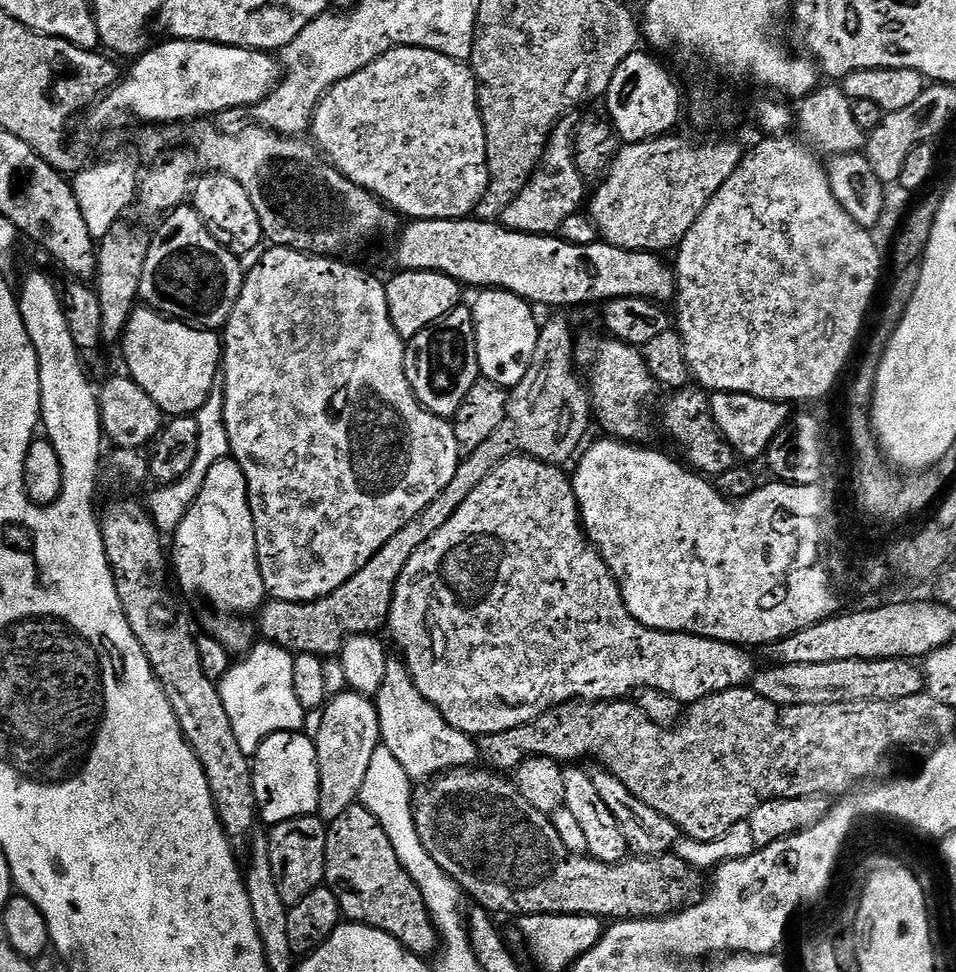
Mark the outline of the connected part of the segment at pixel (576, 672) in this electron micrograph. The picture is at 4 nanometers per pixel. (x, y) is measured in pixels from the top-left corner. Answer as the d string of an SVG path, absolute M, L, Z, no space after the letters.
M513 454L507 460L501 460L499 464L496 465L496 469L486 477L486 479L478 485L475 490L469 494L461 505L454 510L452 517L442 526L436 533L434 537L436 540L432 540L432 544L436 544L436 556L432 556L432 560L440 560L438 566L444 566L444 564L458 564L458 576L454 576L454 584L456 584L456 592L460 590L460 600L454 600L458 602L458 608L452 608L450 606L434 606L430 605L430 615L427 618L428 629L430 628L430 634L432 636L432 652L436 656L437 660L444 664L444 668L450 666L450 662L458 662L460 660L460 648L466 648L470 644L460 644L460 628L492 628L492 668L500 668L500 729L510 730L508 724L515 724L516 727L522 726L523 724L529 724L534 718L538 718L543 712L550 712L555 709L557 704L567 704L569 702L611 702L621 698L631 697L631 692L636 692L639 688L653 688L656 692L665 692L668 696L673 696L676 700L681 700L684 706L691 706L696 703L696 701L706 698L712 695L713 692L724 692L727 688L743 688L745 685L751 681L754 675L754 667L752 668L752 660L747 656L745 649L739 644L728 644L725 640L711 640L708 636L694 636L691 632L660 632L657 628L648 628L645 624L639 624L637 620L628 613L628 608L624 604L624 597L620 590L620 585L618 583L617 577L613 576L611 568L604 561L603 556L596 551L595 547L590 546L590 541L582 527L582 521L580 519L580 509L576 502L576 491L572 488L572 481L570 479L569 473L564 473L565 469L563 467L557 466L555 464L545 464L543 460L533 460L530 456L525 456L523 454Z

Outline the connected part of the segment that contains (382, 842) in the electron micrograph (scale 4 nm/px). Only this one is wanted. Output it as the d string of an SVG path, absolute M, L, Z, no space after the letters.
M351 805L331 821L328 830L328 846L337 859L336 872L344 879L344 888L339 893L343 917L351 923L366 924L390 933L419 956L425 955L424 952L430 951L434 944L436 946L438 935L424 900L411 885L396 883L396 872L400 867L388 836L371 813Z

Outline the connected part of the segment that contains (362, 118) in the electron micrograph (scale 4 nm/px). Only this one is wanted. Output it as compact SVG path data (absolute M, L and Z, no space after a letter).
M392 48L378 57L376 61L370 62L364 69L358 70L352 77L339 81L328 92L325 92L323 100L316 105L315 113L310 120L310 127L312 126L312 132L316 135L315 143L319 151L327 157L332 167L337 168L350 182L371 192L389 209L397 213L400 211L402 215L412 220L462 220L471 217L477 211L477 204L487 192L489 185L487 131L480 117L477 87L476 76L471 67L459 59L444 56L442 53L426 48Z

